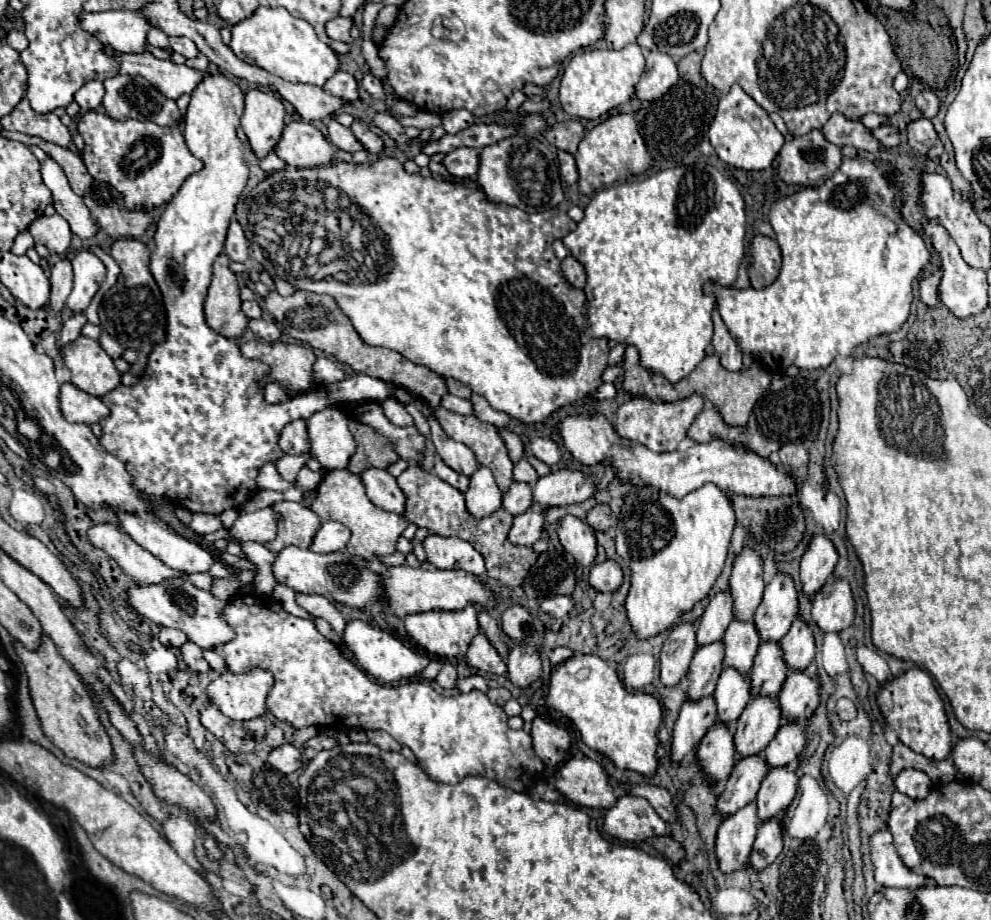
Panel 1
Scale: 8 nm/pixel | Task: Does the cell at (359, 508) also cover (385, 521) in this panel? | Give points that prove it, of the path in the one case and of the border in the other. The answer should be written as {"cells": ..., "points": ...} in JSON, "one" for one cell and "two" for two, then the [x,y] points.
{"cells":"one","points":[[371,519]]}

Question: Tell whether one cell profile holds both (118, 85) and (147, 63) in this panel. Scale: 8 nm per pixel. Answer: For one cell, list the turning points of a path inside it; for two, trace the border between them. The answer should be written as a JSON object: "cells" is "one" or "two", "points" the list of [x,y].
{"cells":"two","points":[[120,73],[141,75],[144,79],[148,80],[148,83],[156,86],[168,99],[176,101]]}

